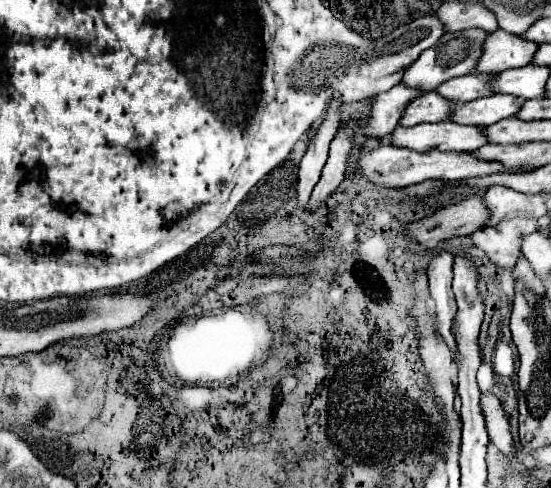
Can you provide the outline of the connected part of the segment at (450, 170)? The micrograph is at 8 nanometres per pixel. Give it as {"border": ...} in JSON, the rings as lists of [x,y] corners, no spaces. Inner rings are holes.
{"border":[[[380,146],[372,150],[358,162],[358,168],[368,176],[370,182],[394,186],[394,188],[398,186],[406,188],[406,186],[412,186],[424,180],[466,180],[466,178],[476,178],[476,176],[486,176],[486,174],[500,174],[500,172],[528,172],[528,168],[510,170],[498,162],[480,160],[470,152],[440,152],[440,150],[416,152],[408,148],[396,148],[396,146]]]}

